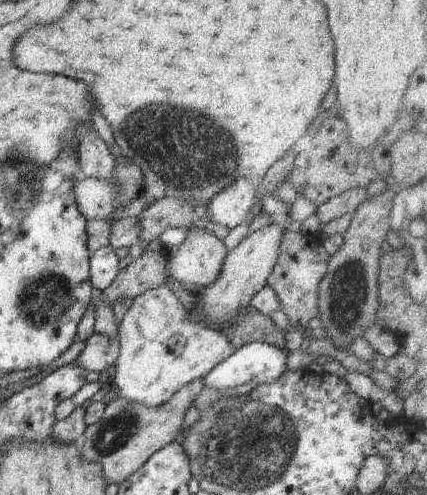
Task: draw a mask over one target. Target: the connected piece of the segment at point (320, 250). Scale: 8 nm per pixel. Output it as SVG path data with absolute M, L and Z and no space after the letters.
M285 232L280 246L279 260L267 281L281 303L281 311L289 319L289 329L307 332L309 321L319 316L318 290L326 275L329 259L318 235Z

